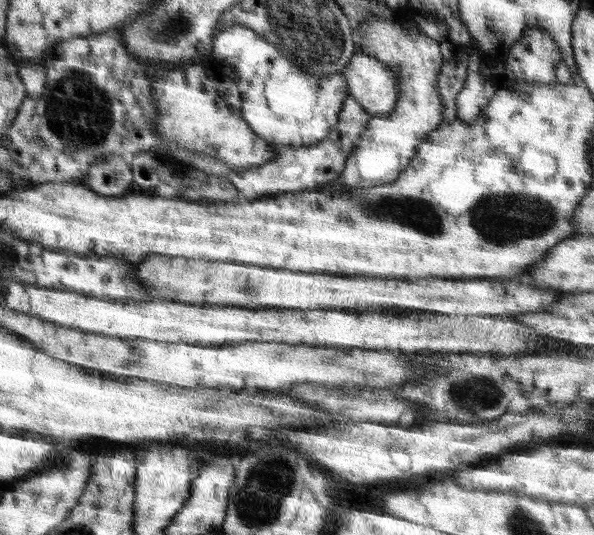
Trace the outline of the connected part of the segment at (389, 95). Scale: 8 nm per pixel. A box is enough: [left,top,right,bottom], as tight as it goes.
[342,53,398,116]

